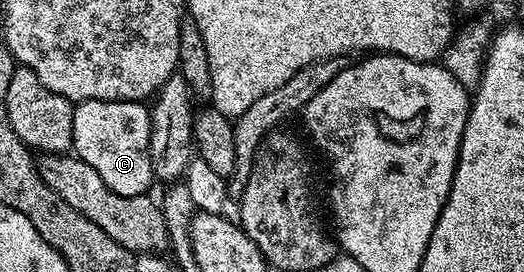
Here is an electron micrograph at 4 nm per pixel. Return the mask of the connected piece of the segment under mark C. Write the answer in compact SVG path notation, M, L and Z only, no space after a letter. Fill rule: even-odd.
M88 100L87 102L79 102L74 107L74 119L72 120L72 128L74 129L73 153L82 158L84 164L92 164L92 168L96 168L97 174L100 175L100 180L104 180L104 184L108 184L108 188L112 188L112 192L116 192L120 196L140 196L147 193L151 189L149 186L155 185L156 182L150 159L150 110L144 107L142 102L109 102L108 100Z

